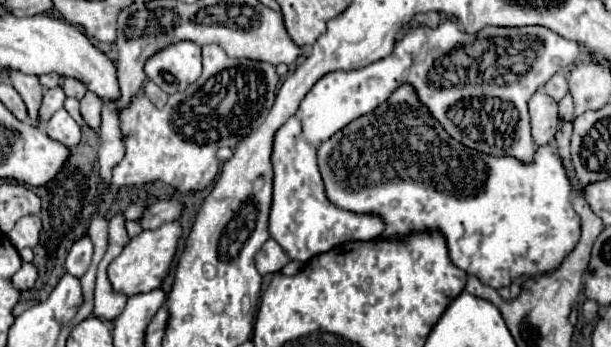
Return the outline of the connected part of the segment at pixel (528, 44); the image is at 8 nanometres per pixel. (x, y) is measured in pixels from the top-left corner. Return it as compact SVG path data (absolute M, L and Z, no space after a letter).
M453 20L441 22L437 28L419 26L409 30L395 46L393 54L387 58L373 62L361 70L351 72L331 72L325 74L303 98L299 110L277 130L275 146L273 146L273 206L269 216L269 232L291 260L307 262L313 256L331 250L343 242L351 240L375 240L385 230L385 222L377 214L357 214L335 206L327 194L321 180L321 172L317 166L317 148L325 140L329 140L335 132L345 128L357 116L365 116L373 112L379 104L383 104L401 84L411 84L417 92L421 104L425 104L431 116L449 132L449 136L463 146L473 150L493 154L493 156L515 156L521 162L531 162L535 154L535 144L531 140L529 112L527 102L535 94L539 86L543 86L559 68L567 68L581 58L581 46L573 40L565 40L557 36L553 30L543 26L525 26L525 28L483 28L479 34L471 36L457 28Z

